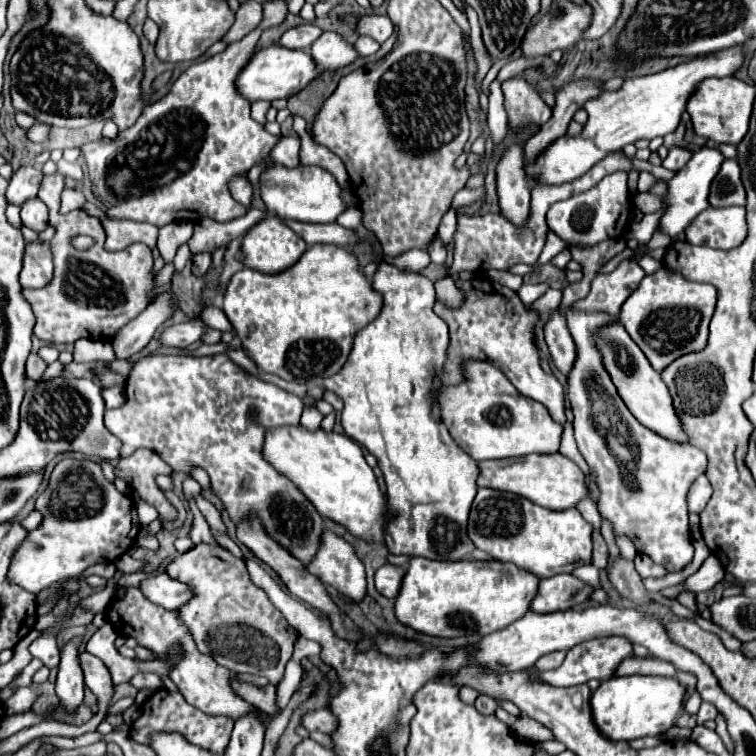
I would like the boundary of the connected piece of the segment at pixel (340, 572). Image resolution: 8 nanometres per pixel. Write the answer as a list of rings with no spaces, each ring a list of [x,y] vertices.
[[[324,531],[320,551],[312,559],[308,571],[356,605],[366,597],[366,573],[362,561],[356,557],[352,545],[332,531]]]

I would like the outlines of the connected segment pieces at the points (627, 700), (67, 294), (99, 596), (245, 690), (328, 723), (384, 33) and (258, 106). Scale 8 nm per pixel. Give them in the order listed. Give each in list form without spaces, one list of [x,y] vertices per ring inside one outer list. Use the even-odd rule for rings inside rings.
[[[612,677],[602,681],[600,687],[590,697],[592,719],[598,731],[610,741],[632,741],[648,735],[662,735],[672,727],[684,707],[684,689],[676,679],[670,677]]]
[[[56,173],[44,175],[38,193],[40,201],[50,209],[50,225],[56,233],[50,241],[54,279],[44,289],[22,290],[36,317],[34,335],[46,343],[74,343],[80,337],[108,341],[130,319],[136,319],[148,303],[154,303],[162,291],[170,291],[170,283],[156,285],[152,249],[144,243],[132,243],[124,251],[110,253],[104,249],[104,227],[96,217],[90,217],[84,211],[60,215],[58,207],[62,189],[64,177]],[[78,235],[92,237],[94,245],[86,251],[78,251],[72,245],[72,239]]]
[[[117,570],[114,577],[108,580],[106,589],[102,589],[102,591],[98,591],[98,593],[82,599],[82,605],[84,605],[86,609],[90,609],[92,613],[102,613],[102,611],[106,611],[106,607],[108,607],[108,603],[110,603],[110,597],[112,597],[114,593],[114,586],[122,576],[123,573]]]
[[[230,679],[230,685],[234,687],[234,691],[236,691],[242,699],[250,701],[250,703],[256,705],[258,709],[262,709],[264,713],[268,713],[268,715],[272,715],[272,717],[280,715],[280,709],[278,709],[278,705],[276,705],[276,687],[274,687],[274,685],[266,685],[266,687],[260,689],[260,687],[248,685],[248,683],[238,683],[238,681],[234,681],[234,679]]]
[[[320,709],[304,717],[304,727],[308,731],[322,731],[332,735],[334,727],[338,727],[338,719],[334,719],[334,713],[330,713],[330,709]]]
[[[364,15],[360,17],[355,31],[359,36],[368,35],[378,43],[384,43],[392,35],[394,27],[386,15]]]
[[[256,101],[252,103],[252,119],[258,123],[266,123],[266,111],[268,111],[270,103],[268,101]]]

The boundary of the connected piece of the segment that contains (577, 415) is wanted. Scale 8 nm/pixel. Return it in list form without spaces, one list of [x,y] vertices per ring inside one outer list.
[[[566,309],[566,321],[578,347],[578,359],[568,379],[574,437],[582,457],[596,473],[600,489],[598,511],[612,523],[614,537],[628,537],[638,553],[648,555],[668,571],[680,571],[678,565],[691,561],[694,552],[688,529],[688,475],[702,475],[706,471],[706,455],[688,443],[662,439],[662,435],[638,423],[624,407],[592,345],[592,331],[610,323],[612,317]]]

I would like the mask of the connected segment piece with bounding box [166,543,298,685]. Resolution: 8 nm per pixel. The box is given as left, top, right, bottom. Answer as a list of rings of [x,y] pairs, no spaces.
[[[198,543],[184,555],[178,555],[168,567],[166,573],[172,579],[178,579],[186,583],[192,591],[194,597],[190,599],[188,605],[180,607],[180,617],[186,623],[186,627],[192,631],[192,637],[196,641],[198,651],[204,655],[214,657],[214,661],[232,673],[252,673],[252,675],[262,675],[268,679],[268,683],[278,685],[282,681],[286,663],[292,659],[294,653],[294,641],[298,639],[298,631],[282,619],[282,613],[270,603],[266,591],[256,587],[250,581],[250,575],[246,571],[244,559],[234,557],[230,551],[226,551],[220,545],[208,545],[208,543]]]

